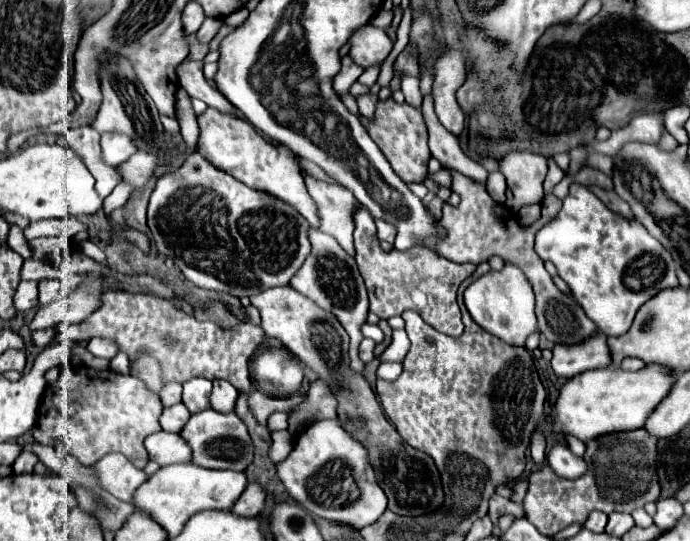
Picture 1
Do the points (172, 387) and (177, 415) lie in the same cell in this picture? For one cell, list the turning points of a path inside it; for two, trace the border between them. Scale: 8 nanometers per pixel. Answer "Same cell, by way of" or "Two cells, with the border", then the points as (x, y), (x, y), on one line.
Two cells, with the border (164, 407), (169, 407), (178, 403), (182, 403)

